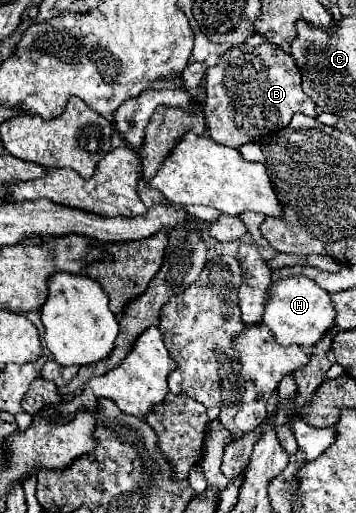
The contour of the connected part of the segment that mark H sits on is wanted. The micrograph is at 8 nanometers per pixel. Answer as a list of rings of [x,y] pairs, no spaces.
[[[294,276],[288,280],[272,282],[270,296],[266,302],[264,324],[274,332],[278,344],[298,344],[302,348],[312,348],[328,330],[334,328],[336,310],[326,290],[322,290],[314,280],[304,276]]]

